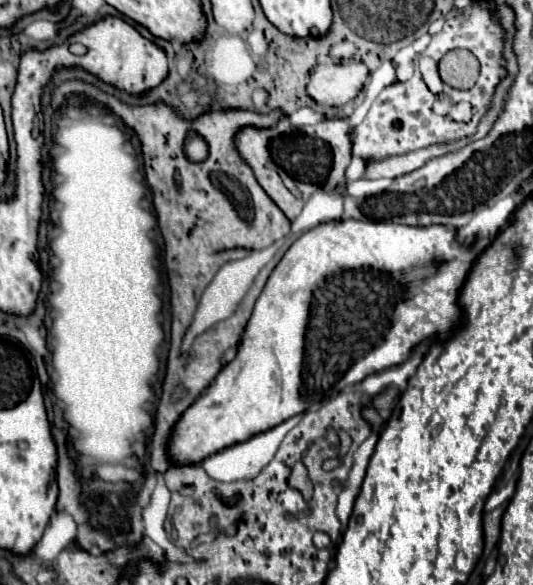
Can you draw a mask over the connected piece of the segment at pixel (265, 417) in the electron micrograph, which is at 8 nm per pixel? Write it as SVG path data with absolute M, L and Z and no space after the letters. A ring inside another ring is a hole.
M363 220L327 222L327 224L315 226L309 232L305 232L303 236L299 236L291 244L291 248L283 254L281 262L271 272L261 296L257 298L255 310L253 310L253 314L249 318L249 324L243 332L241 346L237 350L235 360L231 360L229 364L225 364L221 368L221 372L211 382L211 386L177 420L177 424L173 428L173 440L169 444L169 454L175 460L175 464L201 462L203 458L207 458L213 452L219 452L219 450L235 444L235 442L243 442L243 440L251 438L253 434L259 434L263 430L273 428L275 424L287 420L289 416L307 410L313 402L327 400L327 398L339 394L343 388L349 388L349 386L361 382L367 374L373 374L373 372L379 372L379 370L385 370L385 368L391 368L395 364L405 362L409 358L409 354L413 352L413 348L417 344L421 344L423 340L431 340L431 338L445 340L461 320L461 310L457 306L459 288L463 286L463 282L467 278L467 272L469 272L471 264L475 262L477 254L489 242L491 240L485 238L485 240L475 242L471 246L463 246L455 240L455 230L449 228L449 226L423 226L423 228L419 228L419 226L401 226L401 224L389 224L389 222L363 222Z

